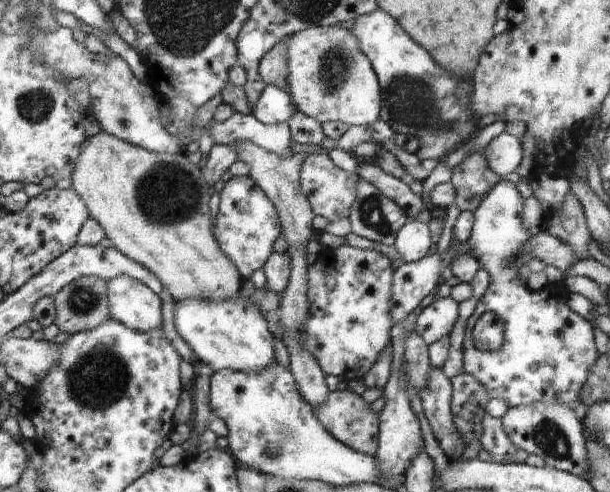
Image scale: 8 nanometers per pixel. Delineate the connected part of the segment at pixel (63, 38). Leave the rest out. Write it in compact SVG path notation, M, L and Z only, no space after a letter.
M58 28L53 32L38 32L31 40L33 48L42 55L45 64L59 69L68 77L83 77L88 82L91 109L101 129L132 145L158 153L178 153L188 144L167 130L159 118L159 96L146 82L138 80L124 58L95 54L76 43L70 28Z

